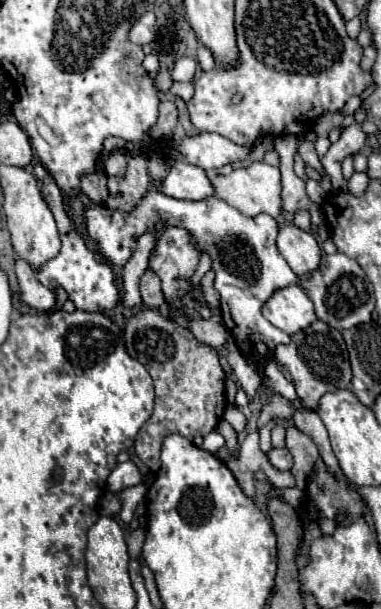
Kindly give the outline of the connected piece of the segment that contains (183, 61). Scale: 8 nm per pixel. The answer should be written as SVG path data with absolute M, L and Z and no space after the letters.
M182 56L180 60L176 60L174 70L172 70L172 78L178 82L190 82L196 74L196 60Z

